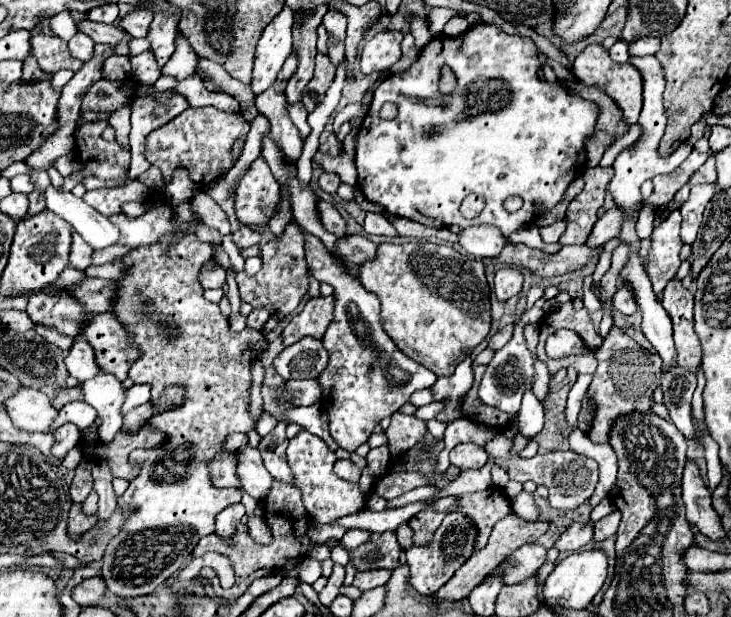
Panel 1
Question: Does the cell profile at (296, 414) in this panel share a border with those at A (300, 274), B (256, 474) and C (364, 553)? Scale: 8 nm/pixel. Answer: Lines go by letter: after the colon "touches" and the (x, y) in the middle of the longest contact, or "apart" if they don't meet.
A: apart
B: apart
C: apart

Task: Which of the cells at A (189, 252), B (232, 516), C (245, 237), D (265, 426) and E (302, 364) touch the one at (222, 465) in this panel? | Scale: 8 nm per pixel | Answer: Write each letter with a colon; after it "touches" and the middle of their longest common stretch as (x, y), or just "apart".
A: touches (210, 475)
B: apart
C: apart
D: apart
E: apart

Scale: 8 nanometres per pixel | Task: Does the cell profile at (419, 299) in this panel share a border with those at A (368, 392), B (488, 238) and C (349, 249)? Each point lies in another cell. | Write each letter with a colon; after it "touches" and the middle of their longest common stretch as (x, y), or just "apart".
A: touches (389, 335)
B: touches (467, 253)
C: touches (370, 260)

